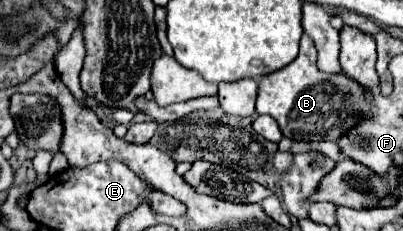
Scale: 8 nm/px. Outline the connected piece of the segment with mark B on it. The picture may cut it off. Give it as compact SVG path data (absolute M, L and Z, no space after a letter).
M304 33L300 39L300 55L280 71L264 75L258 87L256 111L276 119L284 137L294 141L338 141L352 127L360 125L360 117L368 117L372 93L346 73L328 77L316 65L314 41Z

